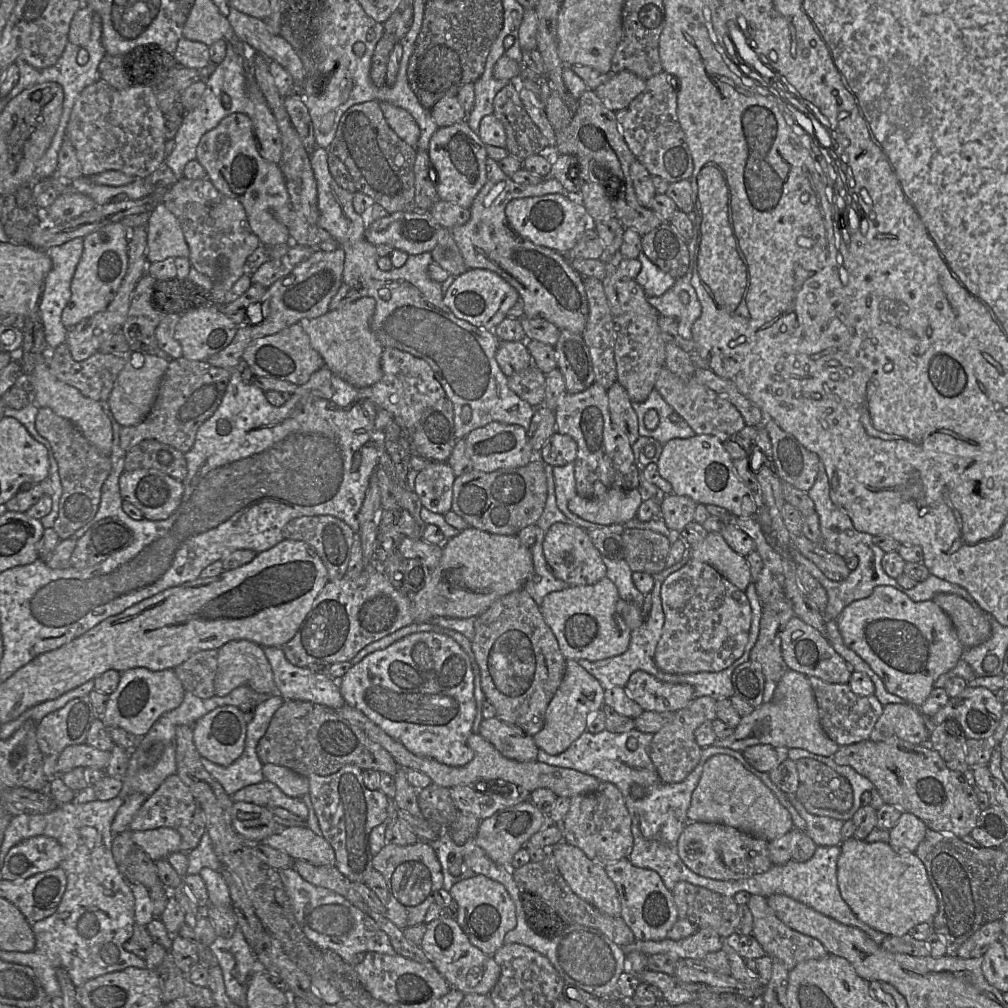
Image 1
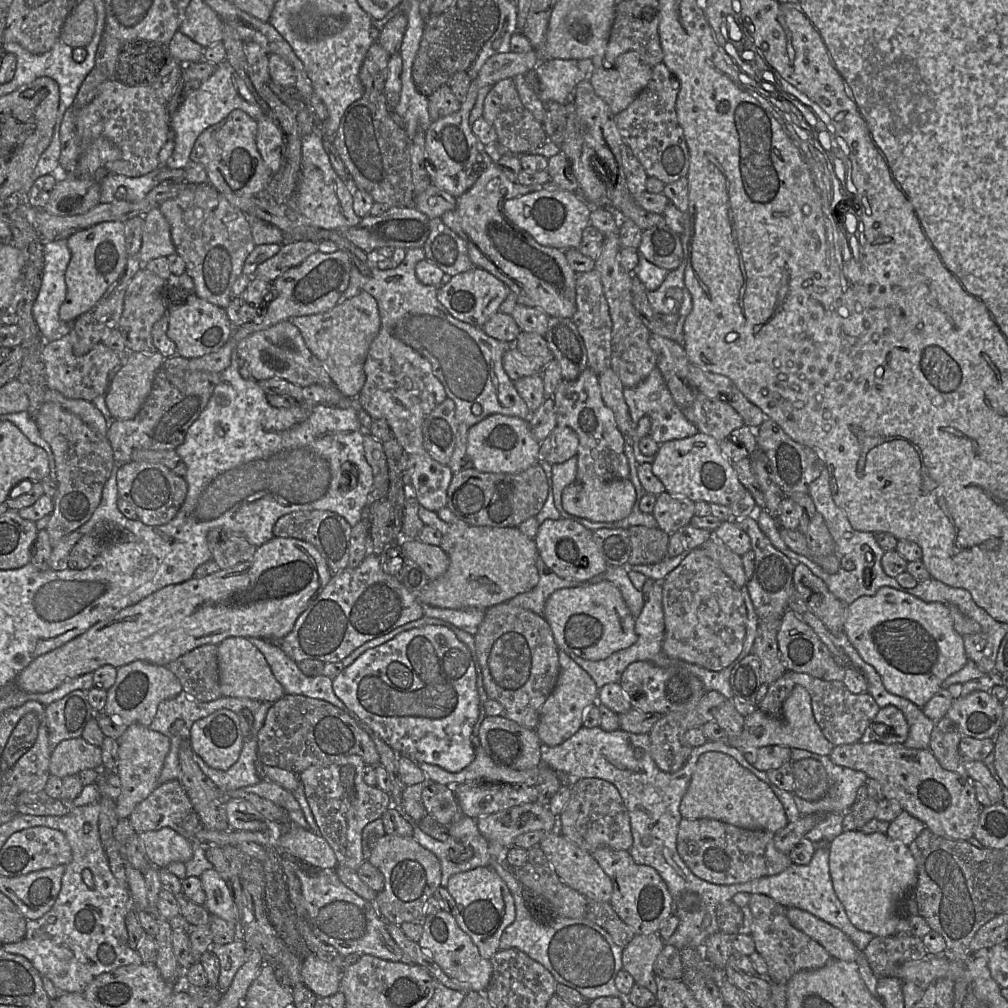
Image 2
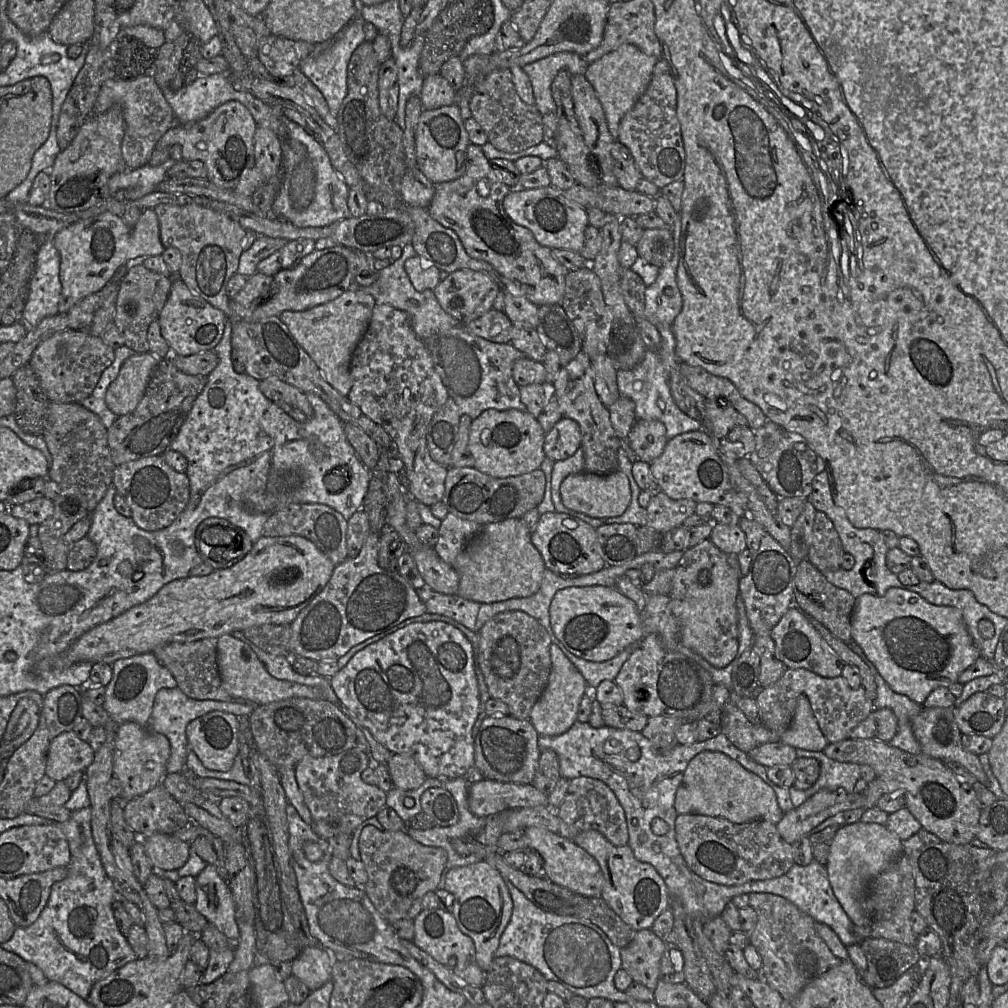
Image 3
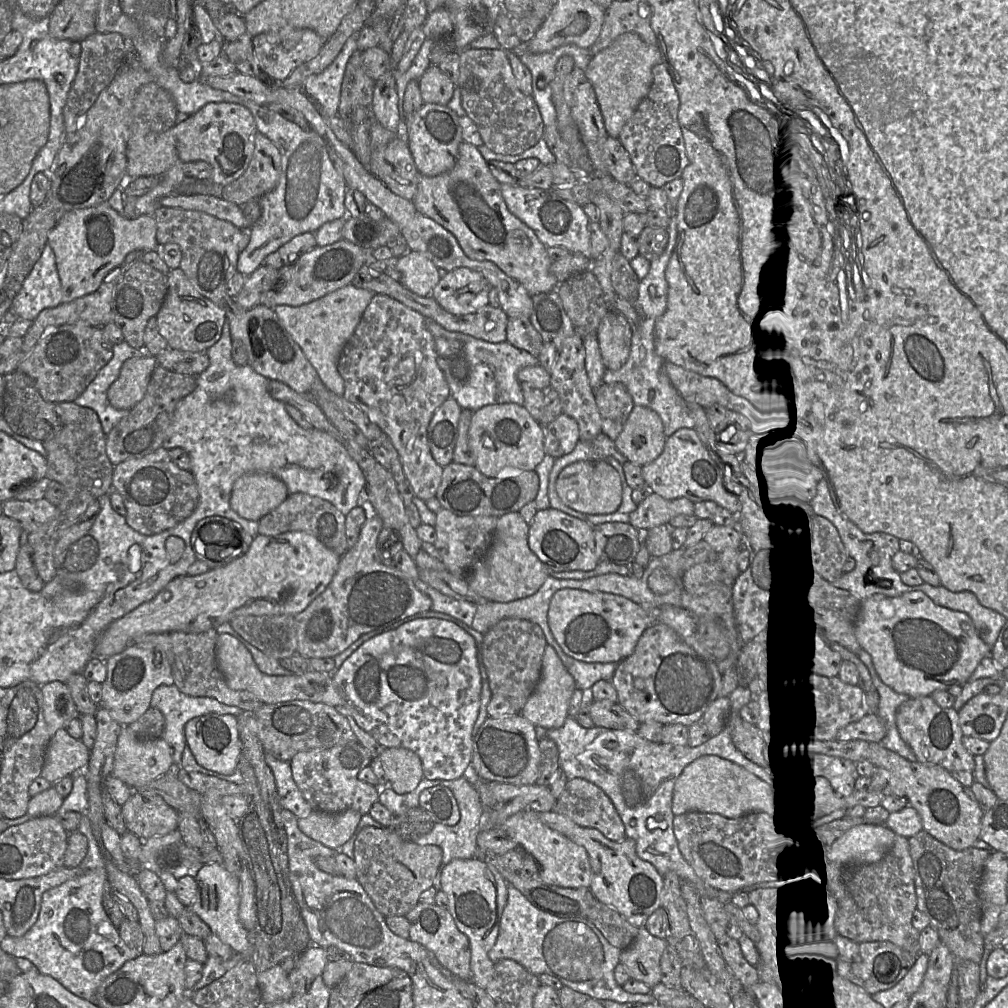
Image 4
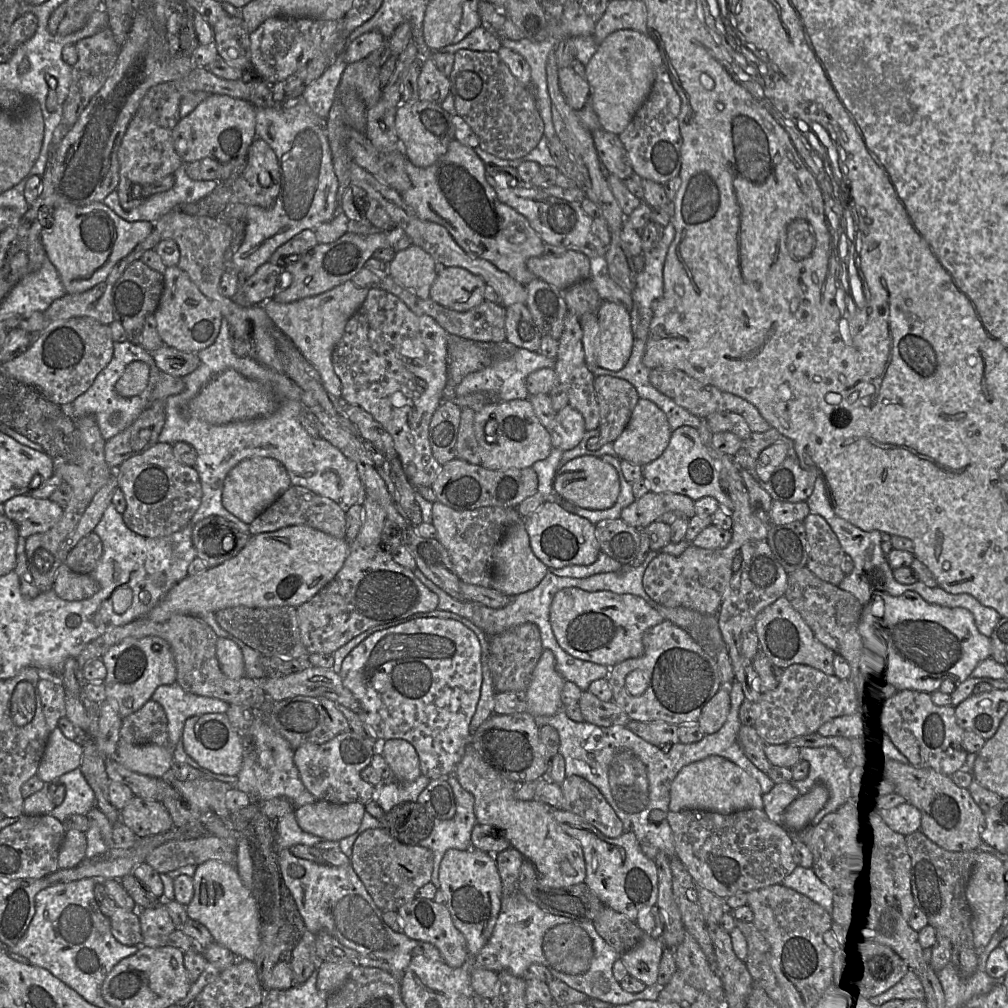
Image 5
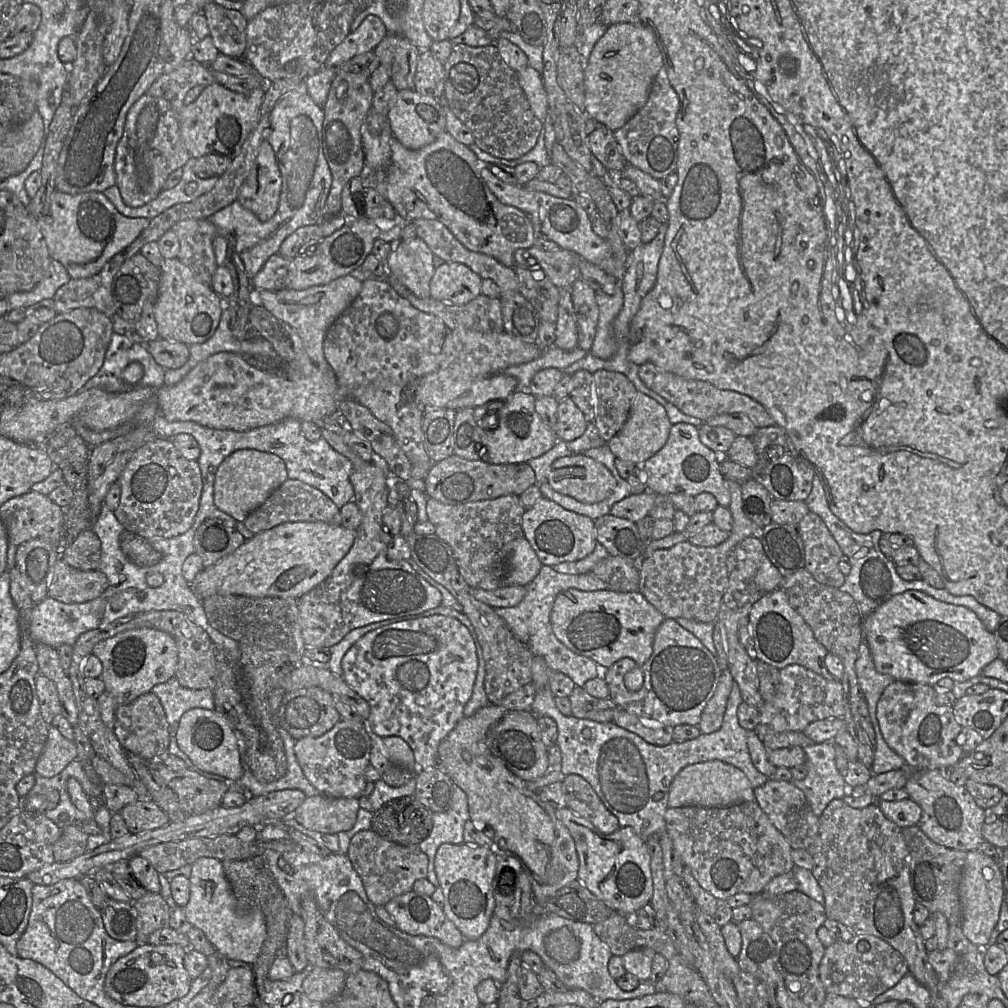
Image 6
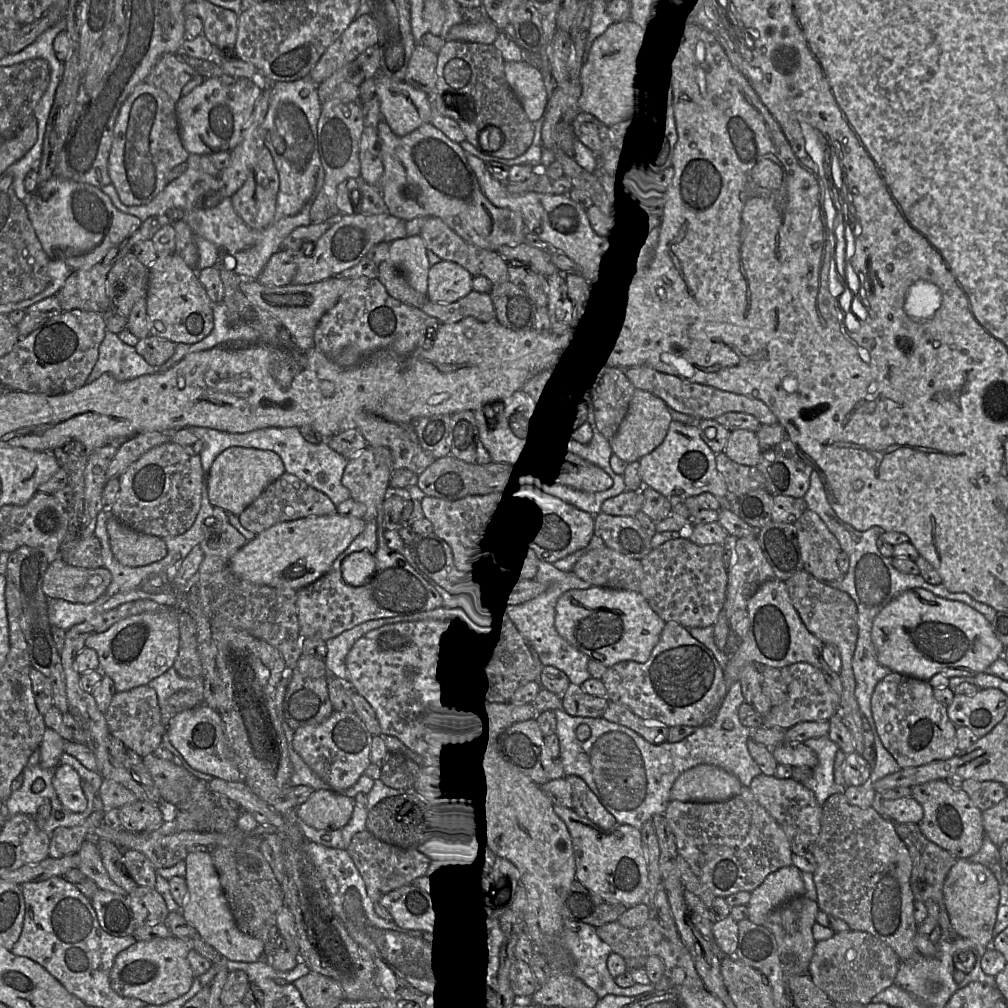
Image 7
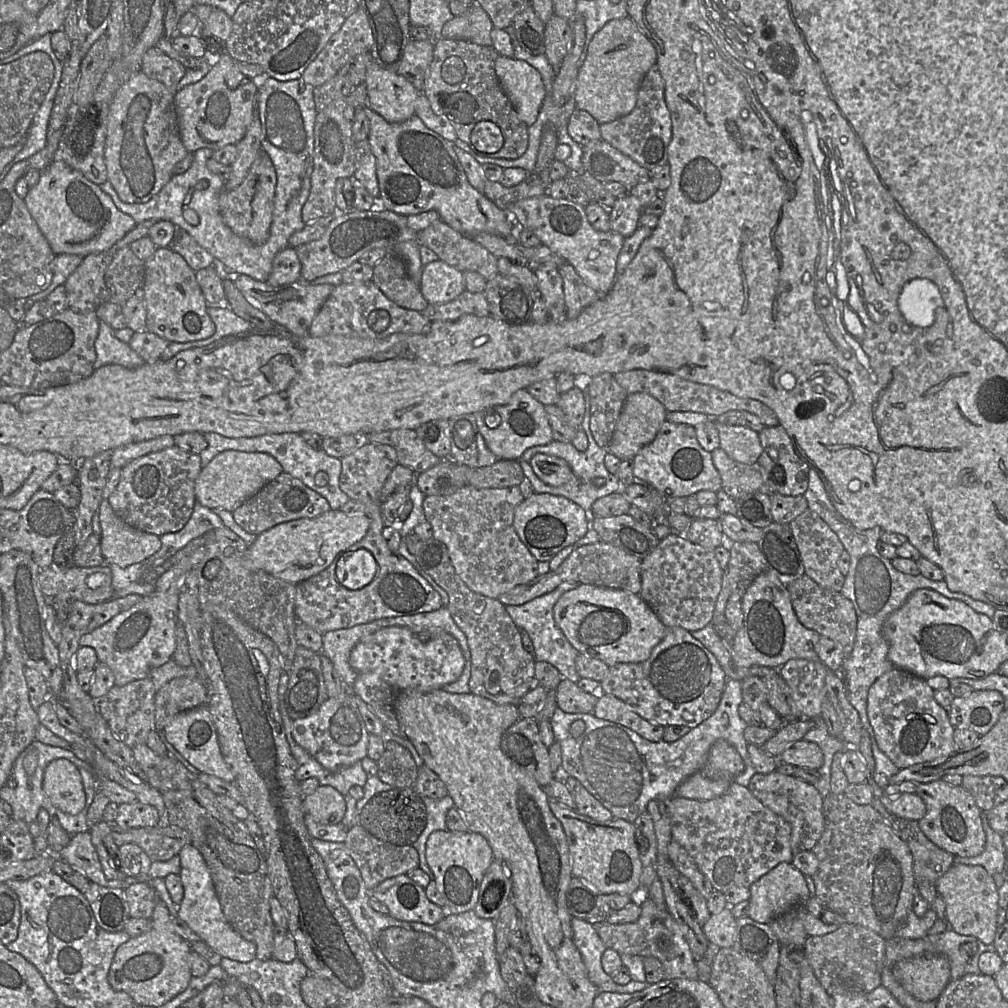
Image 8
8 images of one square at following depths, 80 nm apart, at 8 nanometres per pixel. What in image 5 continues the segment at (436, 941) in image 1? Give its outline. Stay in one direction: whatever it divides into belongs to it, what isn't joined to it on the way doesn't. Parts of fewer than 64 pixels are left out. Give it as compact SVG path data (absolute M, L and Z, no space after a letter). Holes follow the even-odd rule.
M416 896L410 902L402 905L397 913L404 921L403 932L411 939L434 945L448 966L458 968L469 958L467 941L455 927L446 904L437 903L434 899Z

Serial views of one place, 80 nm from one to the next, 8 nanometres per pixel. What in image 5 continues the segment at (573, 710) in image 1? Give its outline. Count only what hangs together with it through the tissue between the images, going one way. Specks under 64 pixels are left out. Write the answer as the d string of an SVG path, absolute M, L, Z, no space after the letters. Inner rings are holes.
M544 649L525 692L527 712L533 716L552 716L563 709L561 691L564 683L556 670L553 652Z

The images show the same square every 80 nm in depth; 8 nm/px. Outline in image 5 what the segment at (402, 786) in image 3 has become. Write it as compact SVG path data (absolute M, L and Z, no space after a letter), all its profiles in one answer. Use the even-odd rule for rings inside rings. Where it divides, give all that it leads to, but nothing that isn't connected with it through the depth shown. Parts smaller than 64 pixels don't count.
M390 739L377 748L389 765L392 779L400 784L407 784L421 775L418 754L406 740Z

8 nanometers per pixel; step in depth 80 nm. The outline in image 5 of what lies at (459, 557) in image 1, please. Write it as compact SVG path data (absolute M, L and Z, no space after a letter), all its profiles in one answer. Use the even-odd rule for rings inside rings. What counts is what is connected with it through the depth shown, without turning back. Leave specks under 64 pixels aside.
M520 518L510 525L494 551L489 586L508 596L516 596L535 588L549 570L533 553L525 526L525 519Z

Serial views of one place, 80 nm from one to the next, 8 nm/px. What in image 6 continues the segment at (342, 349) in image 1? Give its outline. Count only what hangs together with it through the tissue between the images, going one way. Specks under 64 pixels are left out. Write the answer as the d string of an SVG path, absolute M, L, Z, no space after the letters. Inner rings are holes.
M348 274L328 284L312 286L304 290L258 290L254 292L254 297L274 317L287 324L299 336L311 361L319 370L327 372L331 371L332 368L326 361L323 351L326 332L359 295L361 288L362 282Z

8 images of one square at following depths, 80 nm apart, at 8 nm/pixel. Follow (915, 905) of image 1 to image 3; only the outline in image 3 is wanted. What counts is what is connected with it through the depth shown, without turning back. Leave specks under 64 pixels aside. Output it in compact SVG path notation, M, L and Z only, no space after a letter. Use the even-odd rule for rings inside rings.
M859 820L839 827L825 866L832 891L854 925L870 925L872 919L865 905L869 883L888 869L902 853L902 840L885 825Z

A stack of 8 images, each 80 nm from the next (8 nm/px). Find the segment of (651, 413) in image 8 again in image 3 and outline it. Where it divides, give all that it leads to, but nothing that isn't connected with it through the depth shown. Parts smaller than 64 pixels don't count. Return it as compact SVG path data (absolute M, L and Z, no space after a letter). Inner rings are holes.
M636 419L626 440L639 460L647 463L661 455L668 441L662 422L645 419Z

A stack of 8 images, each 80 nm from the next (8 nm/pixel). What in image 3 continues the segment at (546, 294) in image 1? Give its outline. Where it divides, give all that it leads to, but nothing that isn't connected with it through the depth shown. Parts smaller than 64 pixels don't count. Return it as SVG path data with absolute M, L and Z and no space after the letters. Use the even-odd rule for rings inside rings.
M471 143L468 146L466 169L461 177L434 185L435 193L427 211L434 220L458 235L470 257L491 264L501 277L501 285L512 294L523 296L536 306L562 303L569 270L556 260L552 249L539 244L529 229L515 223L505 212L503 201L512 188L499 179L480 146Z

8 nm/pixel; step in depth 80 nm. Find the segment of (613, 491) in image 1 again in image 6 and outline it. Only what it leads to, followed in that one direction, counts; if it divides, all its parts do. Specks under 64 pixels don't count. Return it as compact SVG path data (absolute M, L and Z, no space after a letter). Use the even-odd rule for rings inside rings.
M583 454L556 459L547 483L556 492L587 504L605 500L616 487L609 469Z

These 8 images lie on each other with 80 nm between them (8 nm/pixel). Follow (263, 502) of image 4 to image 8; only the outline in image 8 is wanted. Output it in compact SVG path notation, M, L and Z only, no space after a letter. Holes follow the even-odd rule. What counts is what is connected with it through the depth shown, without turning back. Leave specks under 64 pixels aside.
M224 450L214 456L206 466L202 467L199 476L195 481L196 501L204 507L210 509L221 508L232 513L282 472L283 468L281 464L268 453Z

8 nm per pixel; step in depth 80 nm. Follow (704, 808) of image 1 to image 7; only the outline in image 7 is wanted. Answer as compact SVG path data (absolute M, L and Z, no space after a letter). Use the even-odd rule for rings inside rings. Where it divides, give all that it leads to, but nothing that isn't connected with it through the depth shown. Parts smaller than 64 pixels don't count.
M701 764L680 774L670 791L670 801L721 802L740 793L743 785L725 770Z

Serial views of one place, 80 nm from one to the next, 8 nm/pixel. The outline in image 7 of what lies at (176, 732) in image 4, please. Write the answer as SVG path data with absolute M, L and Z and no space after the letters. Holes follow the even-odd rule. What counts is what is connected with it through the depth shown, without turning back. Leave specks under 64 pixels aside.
M174 667L152 680L148 686L155 690L159 707L165 705L165 701L176 692L189 690L203 694L204 690L202 678L183 678Z

